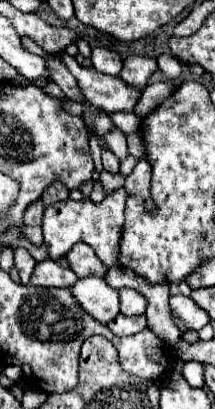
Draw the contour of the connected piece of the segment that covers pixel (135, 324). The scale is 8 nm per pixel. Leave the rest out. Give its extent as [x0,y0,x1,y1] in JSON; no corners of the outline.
[108,313,146,337]

